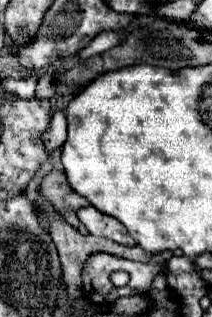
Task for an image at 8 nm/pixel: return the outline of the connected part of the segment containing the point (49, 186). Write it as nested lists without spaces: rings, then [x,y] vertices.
[[[52,170],[44,178],[40,190],[50,200],[50,204],[66,218],[68,224],[72,224],[74,228],[80,226],[76,210],[82,206],[88,206],[88,200],[70,188],[68,178],[62,170]]]

